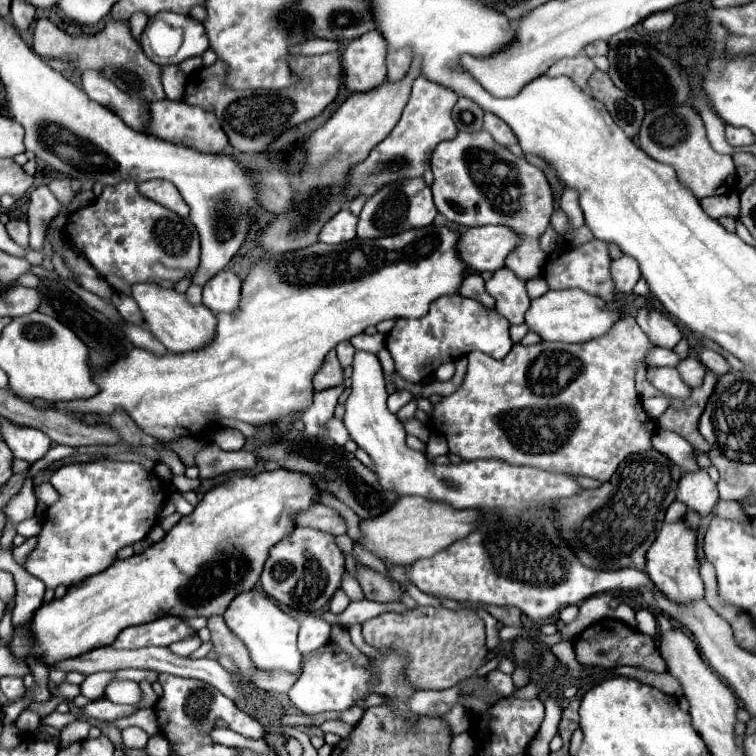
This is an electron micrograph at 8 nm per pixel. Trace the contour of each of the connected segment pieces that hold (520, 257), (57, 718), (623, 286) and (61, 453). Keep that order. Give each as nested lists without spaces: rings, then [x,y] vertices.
[[[460,131],[452,141],[442,141],[432,153],[432,173],[434,173],[434,183],[432,183],[432,193],[434,193],[434,203],[436,209],[450,221],[460,227],[478,227],[478,225],[504,225],[512,229],[518,237],[520,243],[518,247],[506,257],[506,267],[512,269],[520,279],[532,279],[540,273],[546,253],[538,245],[538,237],[546,231],[550,225],[550,215],[554,211],[554,199],[552,199],[552,189],[550,183],[544,175],[542,169],[536,165],[528,163],[524,157],[514,155],[510,149],[498,145],[486,131],[478,133],[464,133]]]
[[[54,711],[54,713],[50,713],[50,715],[46,715],[46,717],[42,717],[40,719],[40,725],[48,725],[48,727],[54,727],[54,729],[62,729],[64,725],[68,725],[68,723],[72,723],[72,721],[76,721],[76,717],[72,715],[72,713],[58,713],[58,711]]]
[[[622,255],[620,259],[612,261],[610,271],[612,271],[612,279],[614,279],[614,285],[616,285],[616,291],[620,291],[620,293],[632,293],[634,285],[642,277],[638,261],[628,257],[628,255]]]
[[[57,445],[49,450],[47,454],[37,462],[33,463],[25,474],[25,479],[34,477],[39,471],[47,468],[53,462],[72,456],[75,448],[65,445]]]

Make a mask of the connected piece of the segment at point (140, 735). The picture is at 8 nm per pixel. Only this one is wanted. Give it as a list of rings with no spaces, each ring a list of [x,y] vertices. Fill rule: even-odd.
[[[128,727],[122,731],[122,741],[126,747],[146,747],[146,741],[148,741],[148,735],[146,731],[138,729],[138,727]]]

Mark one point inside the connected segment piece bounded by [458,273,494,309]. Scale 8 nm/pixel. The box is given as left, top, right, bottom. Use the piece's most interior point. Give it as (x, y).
(473, 285)

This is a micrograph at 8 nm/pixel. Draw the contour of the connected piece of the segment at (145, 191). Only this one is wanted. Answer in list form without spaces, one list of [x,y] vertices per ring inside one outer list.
[[[144,181],[138,185],[138,191],[150,199],[156,199],[156,203],[162,203],[164,207],[176,211],[180,217],[188,217],[188,205],[184,203],[182,195],[176,191],[176,187],[168,181]]]

